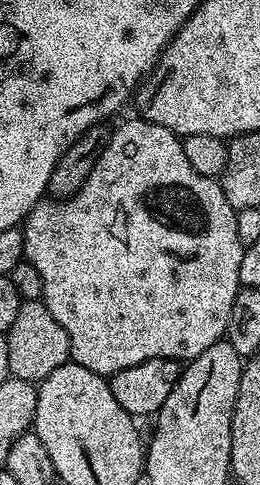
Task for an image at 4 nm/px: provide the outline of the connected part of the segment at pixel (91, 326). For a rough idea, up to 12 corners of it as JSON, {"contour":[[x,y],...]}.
{"contour":[[172,130],[110,133],[25,263],[70,360],[189,362],[240,287],[237,212]]}

